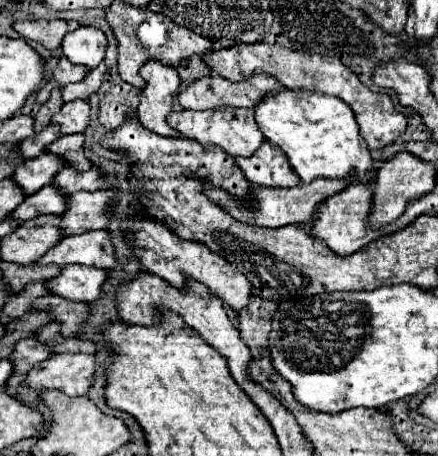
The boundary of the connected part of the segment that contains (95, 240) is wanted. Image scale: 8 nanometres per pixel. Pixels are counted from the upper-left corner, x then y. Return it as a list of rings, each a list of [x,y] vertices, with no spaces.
[[[97,229],[97,231],[85,231],[81,235],[65,237],[53,251],[49,251],[49,255],[45,255],[45,259],[41,259],[41,265],[49,265],[49,263],[61,267],[69,263],[79,263],[79,265],[111,269],[117,265],[117,255],[109,231]]]

